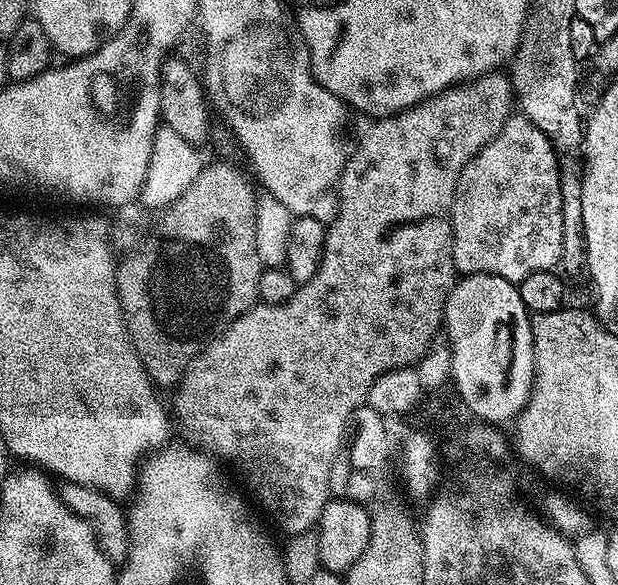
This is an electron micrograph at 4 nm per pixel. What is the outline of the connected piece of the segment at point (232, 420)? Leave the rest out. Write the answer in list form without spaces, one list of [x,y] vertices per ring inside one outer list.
[[[494,71],[484,73],[481,77],[474,77],[472,81],[463,81],[460,85],[452,85],[450,89],[445,89],[441,93],[436,93],[434,97],[429,97],[425,101],[421,101],[418,105],[413,105],[410,109],[404,109],[398,113],[392,113],[390,117],[383,117],[372,122],[373,125],[361,138],[357,141],[357,146],[352,146],[351,152],[348,154],[345,162],[345,170],[341,173],[341,181],[337,185],[337,214],[333,221],[328,222],[325,230],[325,246],[323,247],[323,259],[319,263],[319,271],[315,271],[312,279],[307,279],[307,283],[298,285],[297,289],[291,295],[291,299],[287,299],[278,305],[267,305],[258,303],[252,309],[248,309],[243,315],[239,315],[239,319],[235,319],[217,338],[210,343],[201,354],[194,359],[187,367],[185,378],[181,381],[177,397],[177,417],[175,413],[175,421],[181,424],[181,429],[185,432],[184,440],[190,446],[200,447],[204,452],[225,461],[238,461],[241,464],[241,473],[249,480],[251,488],[257,492],[257,497],[261,500],[261,505],[265,508],[265,513],[285,532],[285,535],[295,533],[310,532],[316,526],[318,519],[323,515],[323,507],[331,500],[329,488],[331,487],[331,467],[335,463],[337,453],[341,450],[345,443],[345,428],[351,419],[351,411],[355,411],[360,405],[366,404],[369,400],[369,392],[371,391],[371,383],[375,383],[375,379],[379,375],[383,375],[392,369],[403,369],[406,367],[416,366],[417,360],[427,351],[427,347],[431,343],[431,339],[436,333],[442,332],[443,322],[445,320],[445,304],[449,298],[449,293],[459,280],[459,274],[455,263],[453,262],[453,196],[455,195],[455,187],[459,183],[459,175],[463,171],[463,167],[467,167],[467,163],[475,155],[479,155],[479,151],[483,151],[483,147],[487,147],[487,143],[491,143],[491,139],[495,139],[495,135],[499,135],[499,131],[503,127],[503,123],[514,112],[515,98],[510,78],[504,72]]]

